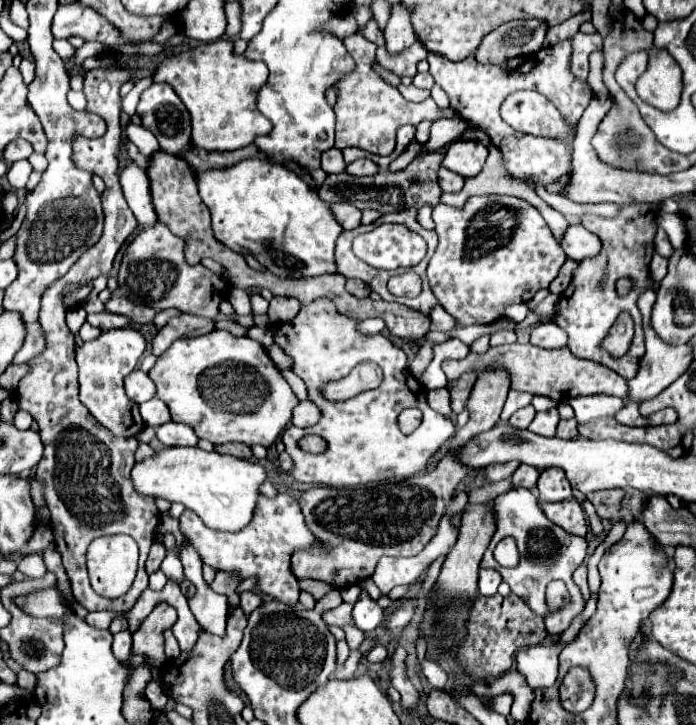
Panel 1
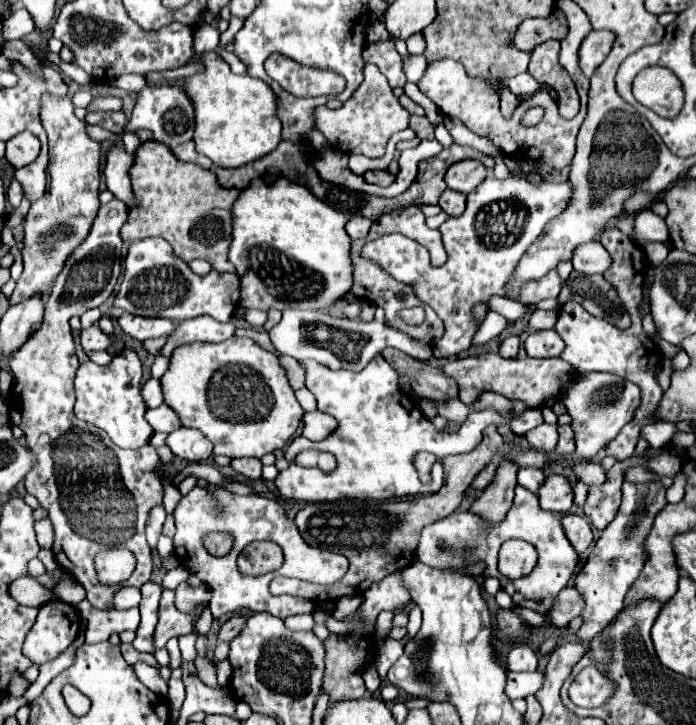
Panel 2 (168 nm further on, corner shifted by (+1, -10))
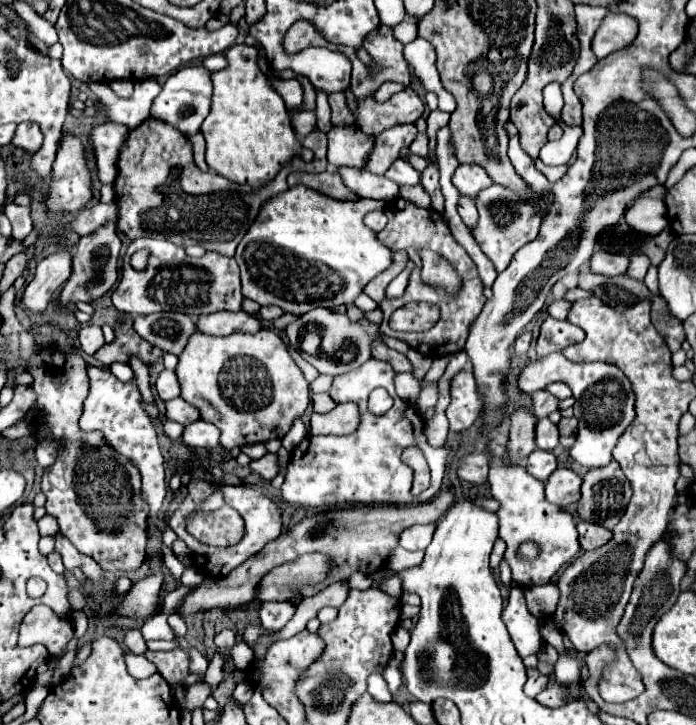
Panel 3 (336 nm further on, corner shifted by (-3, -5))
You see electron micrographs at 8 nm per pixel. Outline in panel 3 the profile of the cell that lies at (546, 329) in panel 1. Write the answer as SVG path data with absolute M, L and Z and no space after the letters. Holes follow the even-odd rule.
M547 317L541 325L541 333L537 339L537 355L545 357L553 351L563 351L573 343L581 343L585 339L583 329L571 325L569 321L559 321L555 317Z

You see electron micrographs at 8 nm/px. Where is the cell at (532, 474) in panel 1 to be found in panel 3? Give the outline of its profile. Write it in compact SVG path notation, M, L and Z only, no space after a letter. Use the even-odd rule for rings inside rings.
M535 449L525 463L527 463L527 471L533 477L539 477L541 481L547 481L547 477L557 469L555 455L551 451L541 451L541 449Z

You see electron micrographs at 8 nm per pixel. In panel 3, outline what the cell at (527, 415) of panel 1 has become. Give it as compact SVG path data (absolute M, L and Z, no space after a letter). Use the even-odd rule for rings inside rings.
M541 389L541 391L535 391L533 393L533 403L531 403L531 409L537 417L547 417L549 413L553 411L559 411L559 399L555 395L551 395L549 391Z

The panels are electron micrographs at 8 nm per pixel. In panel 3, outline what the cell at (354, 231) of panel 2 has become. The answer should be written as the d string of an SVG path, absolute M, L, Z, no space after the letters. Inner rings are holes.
M379 209L379 211L371 211L365 217L365 223L373 229L373 231L381 231L387 225L387 215Z

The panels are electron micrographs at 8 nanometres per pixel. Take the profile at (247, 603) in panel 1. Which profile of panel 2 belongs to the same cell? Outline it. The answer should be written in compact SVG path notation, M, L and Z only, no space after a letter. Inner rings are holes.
M241 612L233 614L233 616L221 626L221 630L219 630L219 640L233 640L233 638L243 630L247 618L249 618L249 616L245 616L245 614L241 614Z

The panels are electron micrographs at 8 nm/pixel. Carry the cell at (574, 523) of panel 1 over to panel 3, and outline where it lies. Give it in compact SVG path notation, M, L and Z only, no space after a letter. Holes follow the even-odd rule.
M579 521L577 523L577 531L579 531L579 543L581 549L585 551L593 551L603 547L607 541L611 541L613 533L609 529L603 529L599 525L591 525L587 521Z

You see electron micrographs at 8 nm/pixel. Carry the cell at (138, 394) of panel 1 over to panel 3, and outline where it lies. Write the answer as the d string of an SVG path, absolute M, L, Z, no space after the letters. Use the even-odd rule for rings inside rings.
M165 369L159 375L159 379L155 383L155 389L157 389L157 393L159 393L159 397L163 401L169 401L169 399L175 399L175 397L181 395L181 387L179 387L177 375L173 371L169 371L169 369Z

